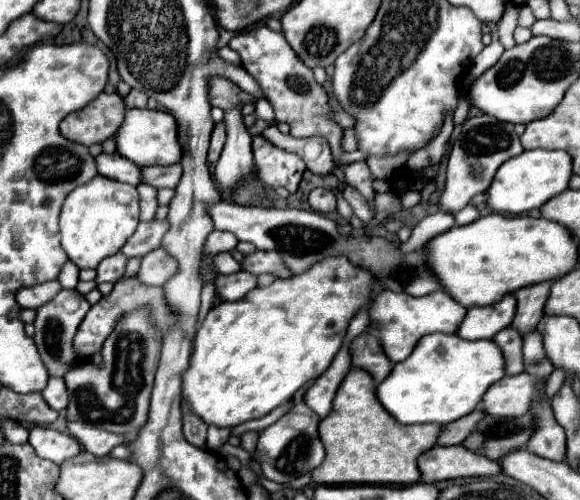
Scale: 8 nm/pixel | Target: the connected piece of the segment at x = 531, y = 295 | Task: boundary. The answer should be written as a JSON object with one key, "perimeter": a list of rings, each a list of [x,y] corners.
{"perimeter":[[[534,285],[534,289],[520,289],[520,293],[514,293],[516,315],[510,327],[516,329],[522,337],[536,331],[536,325],[544,315],[544,303],[548,299],[548,293],[550,285]]]}

